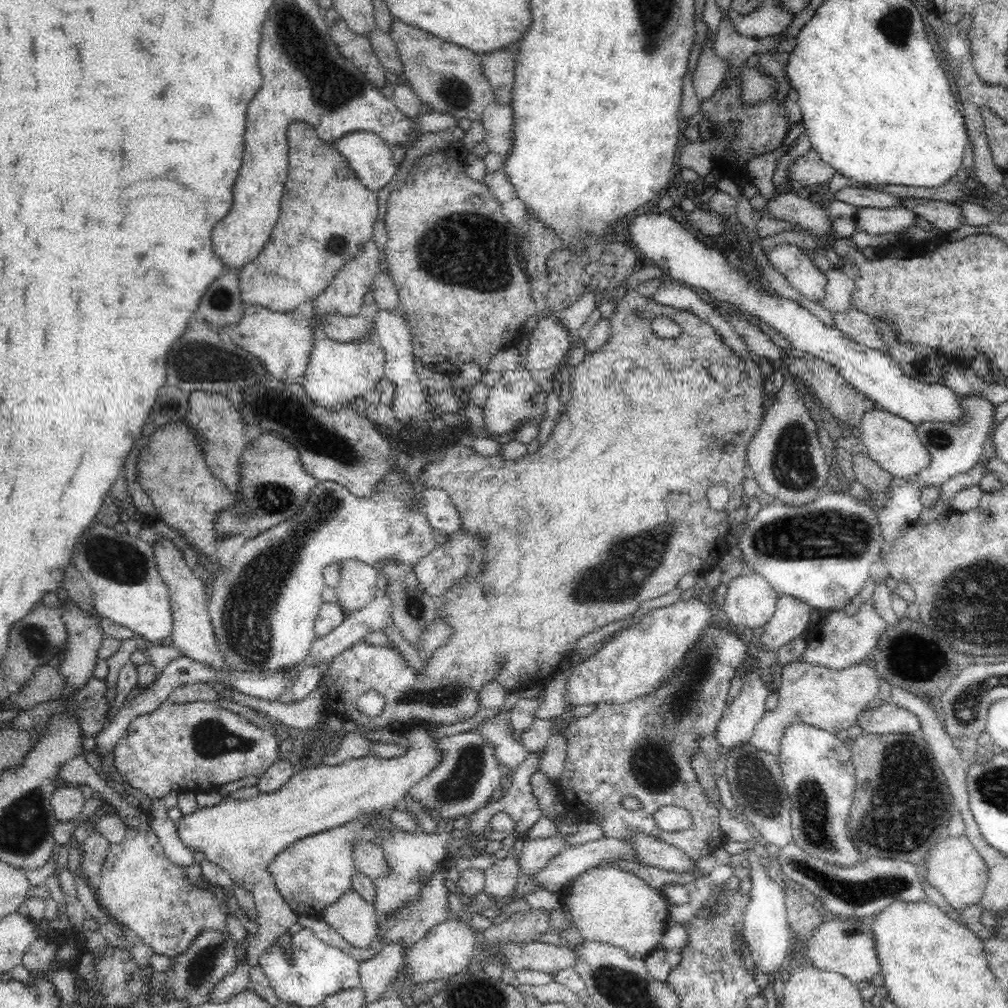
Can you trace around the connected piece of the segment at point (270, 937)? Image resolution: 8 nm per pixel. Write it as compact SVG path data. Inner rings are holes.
M417 727L405 731L404 736L408 739L410 749L401 757L385 759L370 753L359 759L352 759L340 765L320 765L312 770L306 770L301 774L294 774L292 779L275 793L259 793L252 799L246 800L237 795L228 796L220 803L212 807L197 808L190 814L182 815L176 825L176 835L184 847L188 847L192 854L202 852L205 859L219 866L228 874L234 885L242 887L244 893L248 891L252 895L255 911L257 912L257 928L250 944L246 945L247 962L258 965L259 958L268 948L275 948L277 940L293 924L298 922L298 915L289 907L289 904L280 894L277 884L269 868L269 864L285 848L302 840L306 836L312 836L316 832L322 832L331 828L344 826L350 821L370 813L380 813L397 807L401 799L414 786L427 776L436 764L440 764L440 749L436 747L436 739L431 738L425 732L425 727Z

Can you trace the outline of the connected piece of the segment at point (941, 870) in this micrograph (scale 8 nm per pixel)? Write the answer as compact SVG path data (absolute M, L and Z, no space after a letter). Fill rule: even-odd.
M966 835L959 837L944 837L930 850L925 858L927 881L938 889L946 902L960 914L970 906L981 906L987 885L988 867L984 865L979 852L972 846Z

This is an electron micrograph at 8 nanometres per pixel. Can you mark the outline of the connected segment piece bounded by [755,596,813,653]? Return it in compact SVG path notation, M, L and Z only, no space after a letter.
M777 597L777 609L773 617L764 626L762 634L755 634L756 649L776 653L808 629L810 610L806 603L794 597Z

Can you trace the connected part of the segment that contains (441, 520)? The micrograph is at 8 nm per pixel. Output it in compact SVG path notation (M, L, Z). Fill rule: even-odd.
M442 490L424 491L424 514L434 532L442 535L454 535L462 531L462 521L456 504L448 493Z

